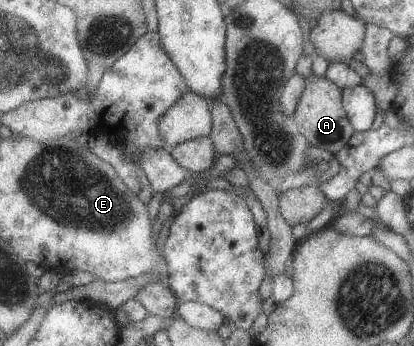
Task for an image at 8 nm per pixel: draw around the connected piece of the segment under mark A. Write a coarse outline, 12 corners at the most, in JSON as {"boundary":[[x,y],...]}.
{"boundary":[[309,75],[293,118],[333,155],[354,132],[341,90]]}

